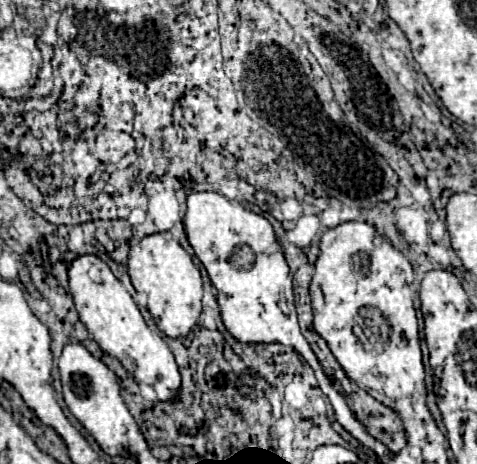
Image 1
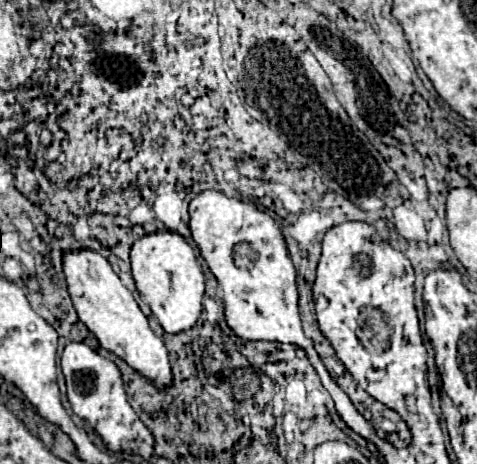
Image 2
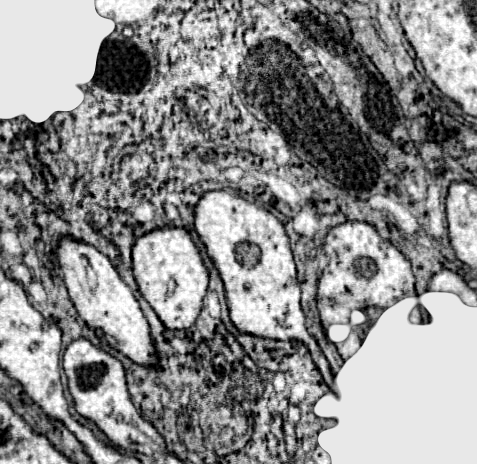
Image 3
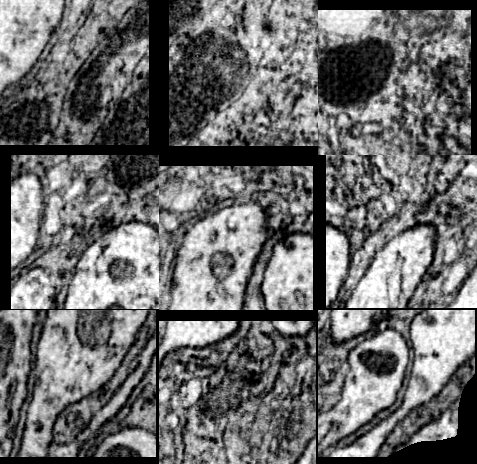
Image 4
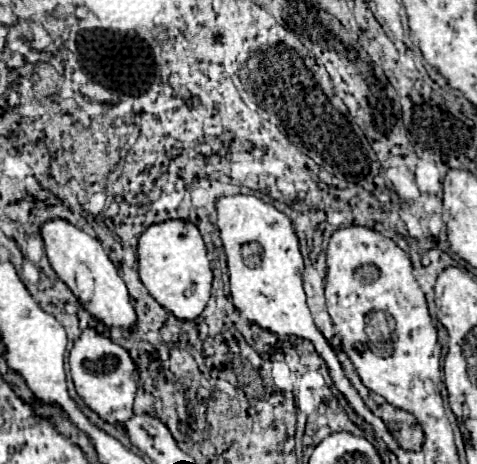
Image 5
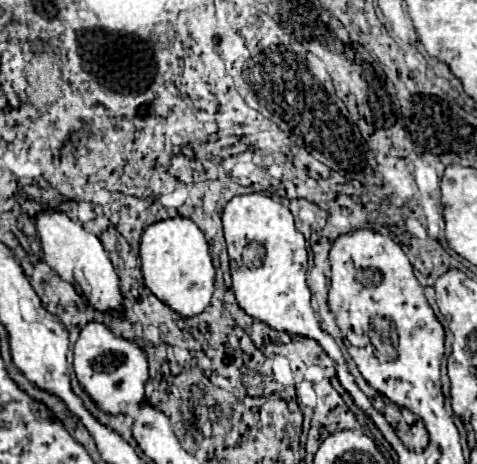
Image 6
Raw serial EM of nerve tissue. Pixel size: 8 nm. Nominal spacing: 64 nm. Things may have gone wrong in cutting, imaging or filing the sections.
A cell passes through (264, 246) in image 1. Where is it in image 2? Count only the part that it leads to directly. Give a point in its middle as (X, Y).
(264, 302)

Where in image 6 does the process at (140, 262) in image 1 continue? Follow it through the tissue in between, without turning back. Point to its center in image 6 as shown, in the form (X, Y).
(176, 261)

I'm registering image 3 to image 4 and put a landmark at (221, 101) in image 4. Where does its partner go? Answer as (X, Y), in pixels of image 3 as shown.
(265, 111)

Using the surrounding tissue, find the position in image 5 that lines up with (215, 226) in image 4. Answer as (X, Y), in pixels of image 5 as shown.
(256, 215)

